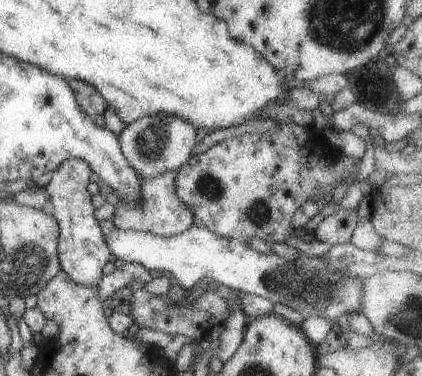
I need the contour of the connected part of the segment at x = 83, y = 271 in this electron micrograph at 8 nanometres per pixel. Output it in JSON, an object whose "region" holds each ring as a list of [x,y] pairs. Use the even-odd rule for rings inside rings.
{"region":[[[70,158],[63,161],[43,180],[43,188],[51,196],[47,202],[51,215],[60,228],[58,244],[60,267],[69,278],[85,288],[95,288],[104,277],[103,268],[109,262],[110,248],[104,241],[101,223],[95,219],[92,197],[87,191],[92,170],[85,161]]]}

